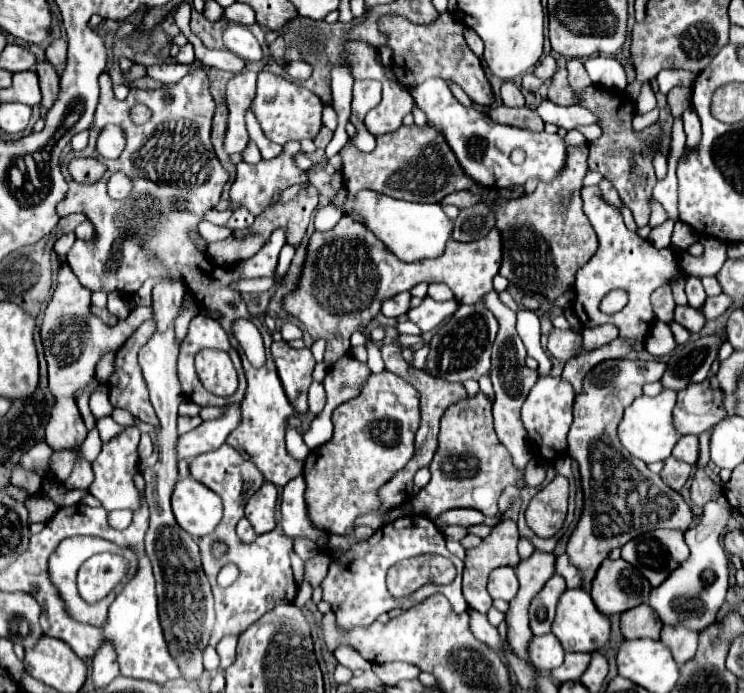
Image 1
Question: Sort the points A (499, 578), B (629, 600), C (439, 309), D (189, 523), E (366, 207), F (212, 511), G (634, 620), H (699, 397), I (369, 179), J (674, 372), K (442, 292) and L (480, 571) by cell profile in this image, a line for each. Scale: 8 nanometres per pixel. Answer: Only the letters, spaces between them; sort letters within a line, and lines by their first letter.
A
B
C
D F
E
G
H
I
J
K
L

